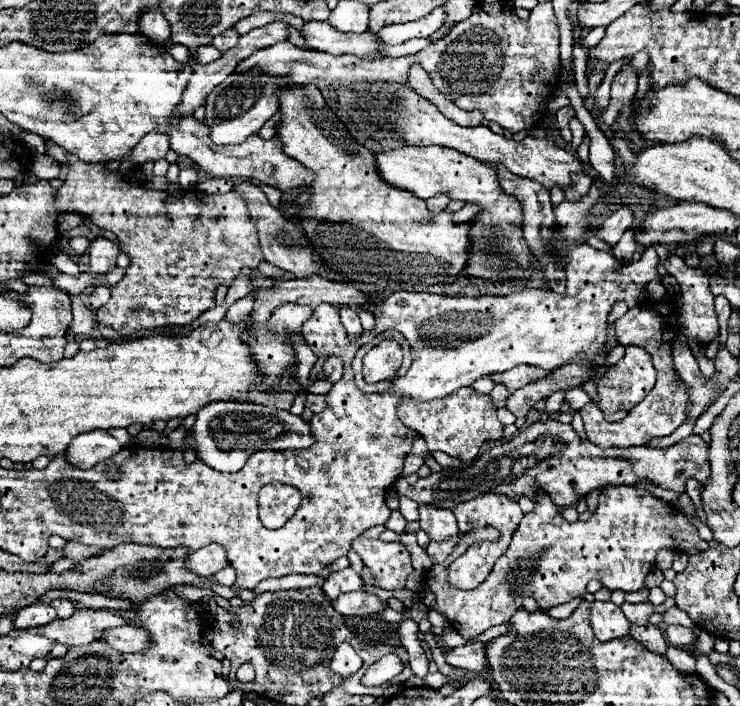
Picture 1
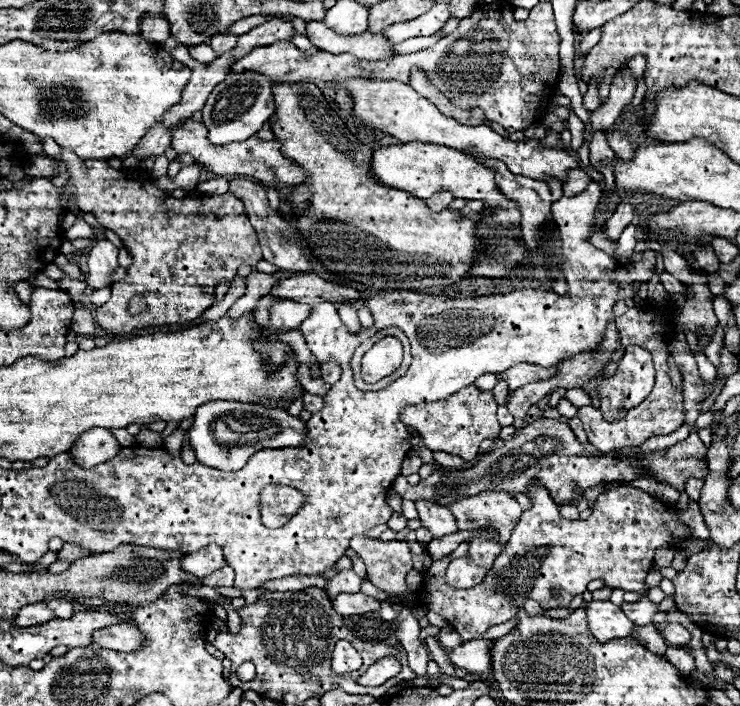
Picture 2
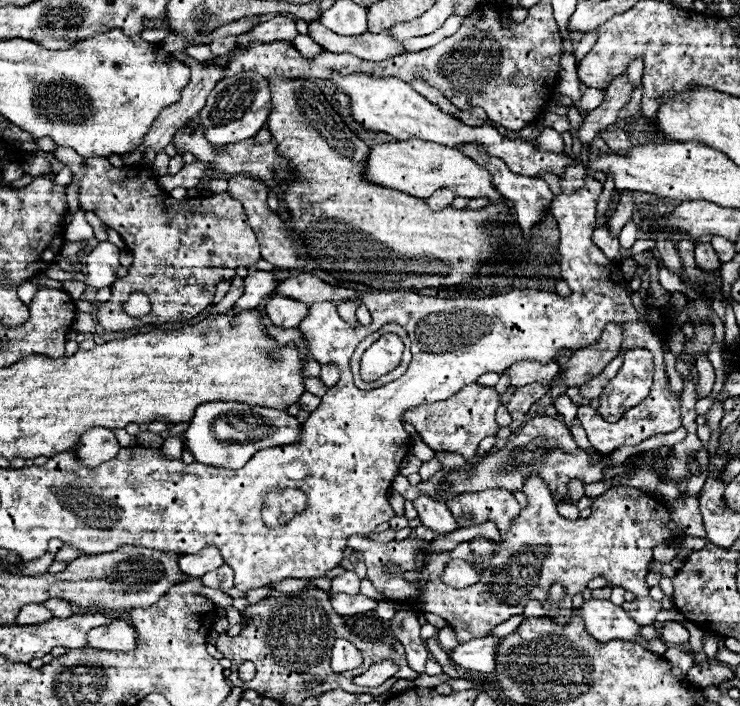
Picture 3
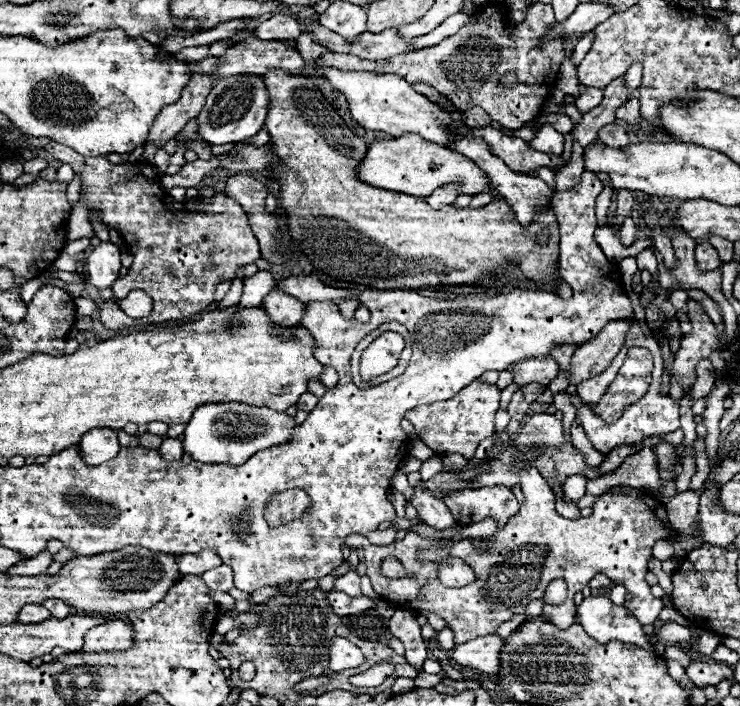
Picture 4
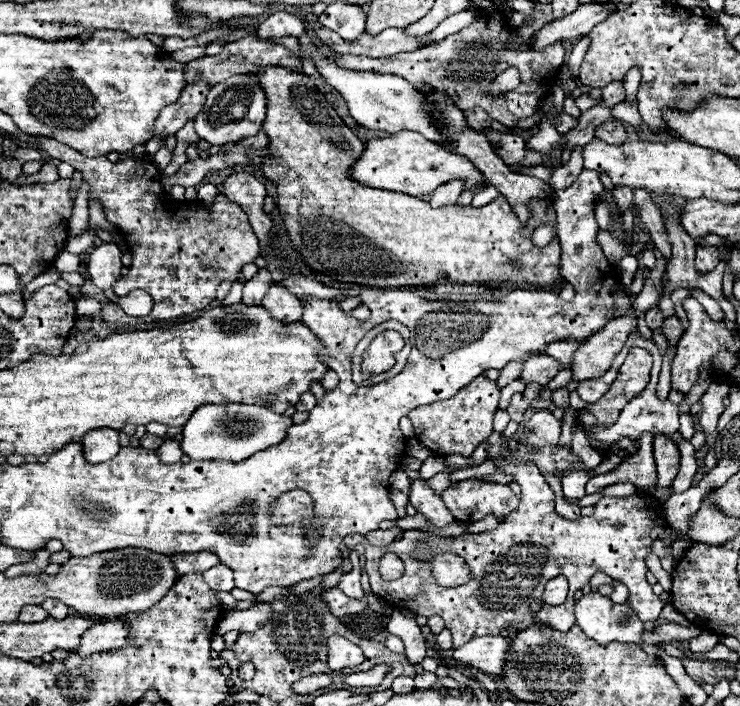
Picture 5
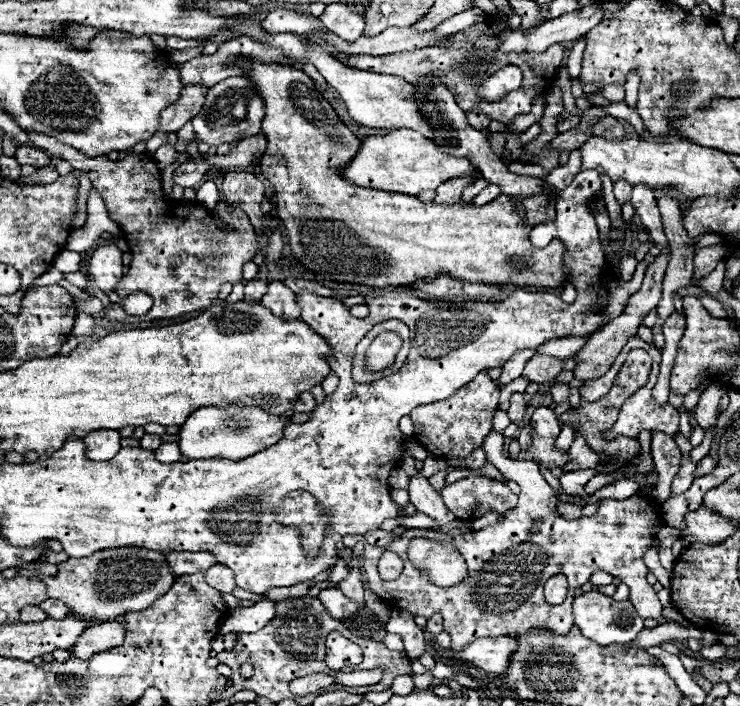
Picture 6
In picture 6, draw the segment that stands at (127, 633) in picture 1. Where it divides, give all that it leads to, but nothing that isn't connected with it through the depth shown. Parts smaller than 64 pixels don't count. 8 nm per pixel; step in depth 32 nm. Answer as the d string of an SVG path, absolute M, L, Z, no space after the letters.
M114 620L114 622L94 624L92 628L86 628L80 634L80 644L76 644L76 648L72 648L72 654L76 658L86 660L92 654L118 648L120 644L124 644L124 636L126 636L126 630L124 630L122 622Z

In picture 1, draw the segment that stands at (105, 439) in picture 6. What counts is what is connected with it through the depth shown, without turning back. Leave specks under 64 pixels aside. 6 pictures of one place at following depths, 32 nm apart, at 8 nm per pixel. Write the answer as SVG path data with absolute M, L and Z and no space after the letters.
M94 430L94 432L86 432L76 436L70 446L64 452L64 458L70 466L80 468L80 470L88 470L92 466L98 464L98 460L106 460L112 458L116 452L120 452L124 446L108 436L106 430Z

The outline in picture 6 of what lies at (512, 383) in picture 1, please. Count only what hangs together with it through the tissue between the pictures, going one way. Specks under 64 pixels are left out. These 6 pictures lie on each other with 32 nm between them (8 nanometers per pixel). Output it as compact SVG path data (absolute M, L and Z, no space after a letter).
M534 354L526 366L524 366L524 372L522 376L528 380L528 382L538 382L538 384L546 384L550 380L554 380L562 370L572 370L574 368L574 358L570 360L558 360L558 358L552 358L552 356L540 356L540 354Z

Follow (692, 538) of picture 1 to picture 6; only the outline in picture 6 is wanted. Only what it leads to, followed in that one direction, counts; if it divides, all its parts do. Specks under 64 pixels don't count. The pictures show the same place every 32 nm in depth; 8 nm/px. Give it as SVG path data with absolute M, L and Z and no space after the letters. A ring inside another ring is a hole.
M494 430L484 440L484 452L488 462L492 462L510 480L520 484L522 492L518 496L520 504L512 512L508 512L498 524L480 532L468 532L450 538L454 548L466 558L468 580L450 588L440 588L430 584L420 572L414 572L414 564L408 560L408 544L412 538L438 536L442 542L446 534L414 528L406 530L400 540L394 540L384 548L370 546L362 536L346 536L342 540L346 548L354 548L358 540L364 542L362 570L368 576L368 584L374 594L378 594L390 606L404 608L416 616L430 618L438 612L444 618L444 630L452 636L452 650L460 650L482 636L524 634L534 626L560 634L568 632L574 624L574 590L582 588L596 570L604 570L614 578L620 578L630 588L628 600L632 602L640 618L660 618L662 604L654 588L646 582L644 564L644 554L664 526L664 516L658 502L648 500L640 494L634 494L626 500L602 498L594 516L582 516L580 520L564 520L556 512L556 494L542 478L536 462L506 458L504 436ZM534 520L542 520L538 532L532 532ZM382 552L396 552L404 560L404 572L398 580L386 582L378 576L376 566ZM556 574L564 574L568 578L570 592L564 604L550 606L544 602L542 590L546 580Z

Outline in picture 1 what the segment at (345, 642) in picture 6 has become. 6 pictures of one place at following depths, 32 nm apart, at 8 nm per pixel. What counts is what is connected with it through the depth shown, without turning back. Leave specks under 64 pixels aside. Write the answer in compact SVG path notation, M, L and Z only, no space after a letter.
M340 644L332 658L332 670L342 678L350 678L360 668L362 668L362 660L356 654L356 650L350 644Z

